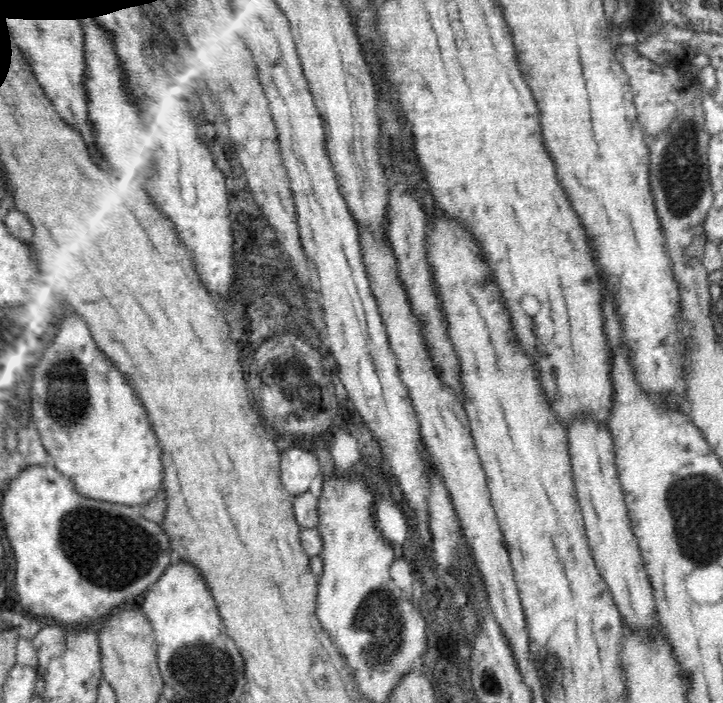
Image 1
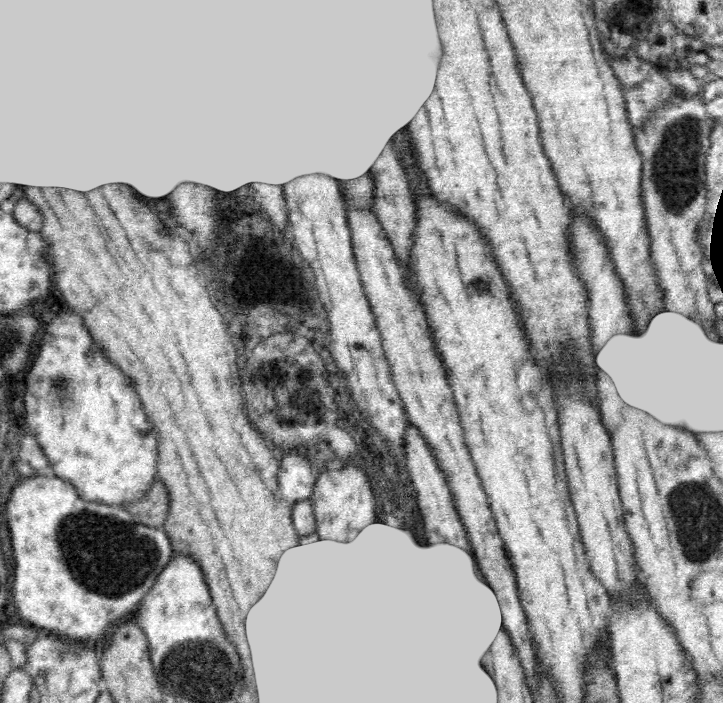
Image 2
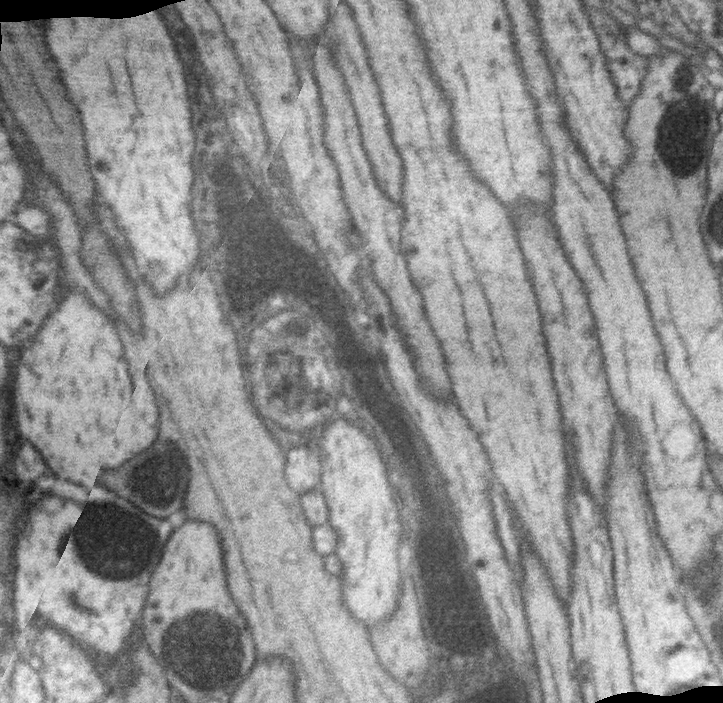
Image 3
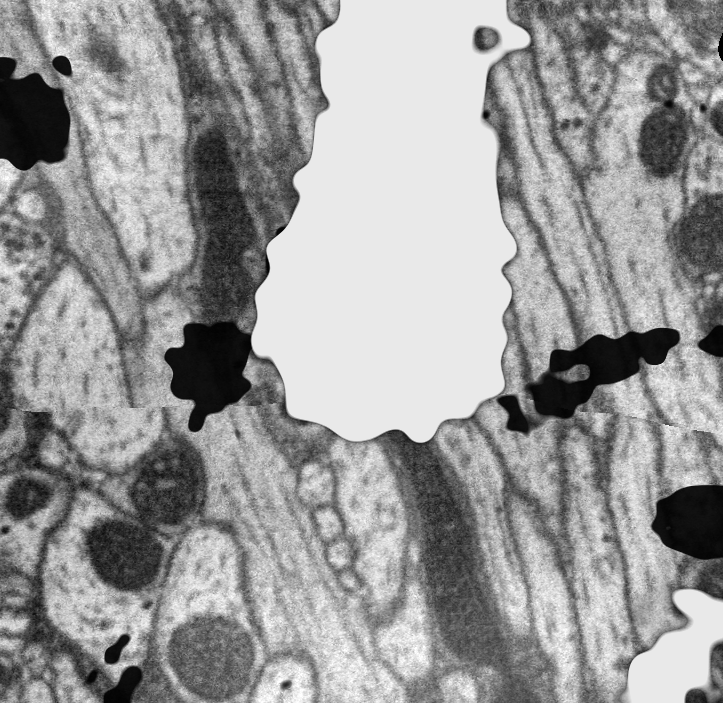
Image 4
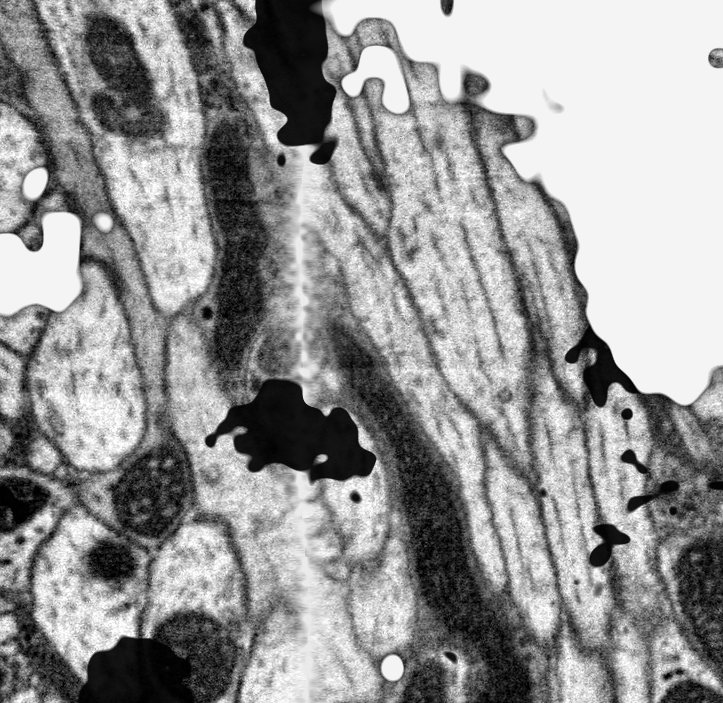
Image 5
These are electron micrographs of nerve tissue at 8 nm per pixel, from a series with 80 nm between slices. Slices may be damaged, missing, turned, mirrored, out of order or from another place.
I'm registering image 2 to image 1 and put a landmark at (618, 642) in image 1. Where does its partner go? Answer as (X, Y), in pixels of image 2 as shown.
(614, 648)

